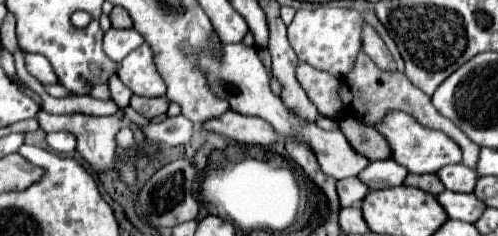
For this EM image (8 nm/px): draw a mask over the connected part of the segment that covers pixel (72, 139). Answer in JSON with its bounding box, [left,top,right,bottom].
[46,132,76,154]

